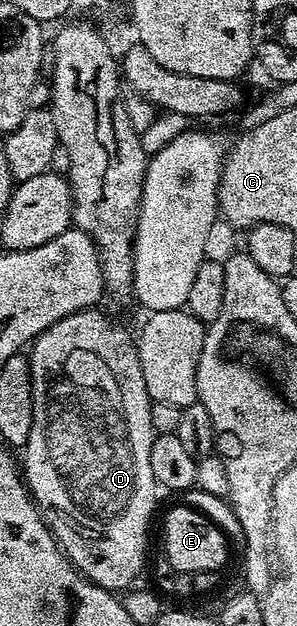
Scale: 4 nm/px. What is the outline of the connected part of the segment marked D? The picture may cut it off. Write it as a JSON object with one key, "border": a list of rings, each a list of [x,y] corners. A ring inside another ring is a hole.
{"border":[[[94,307],[92,309],[84,309],[75,315],[67,315],[63,319],[59,319],[59,323],[55,323],[51,327],[47,327],[47,331],[43,331],[31,342],[31,348],[28,350],[27,356],[29,358],[29,379],[33,382],[33,422],[31,423],[31,431],[27,443],[23,446],[23,453],[25,453],[25,465],[23,461],[23,480],[38,506],[43,510],[43,516],[50,529],[53,530],[53,535],[57,539],[58,545],[61,546],[66,557],[72,561],[77,570],[89,580],[95,582],[99,587],[110,591],[125,591],[134,584],[133,581],[141,573],[141,568],[145,565],[145,548],[149,545],[149,520],[153,517],[153,504],[157,501],[157,493],[159,494],[159,486],[153,480],[151,475],[151,443],[155,436],[153,428],[151,427],[151,402],[149,399],[149,392],[147,391],[147,383],[143,383],[143,367],[139,367],[139,355],[137,354],[137,343],[134,334],[128,333],[123,326],[117,321],[112,321],[105,313],[100,313],[100,308]]]}

